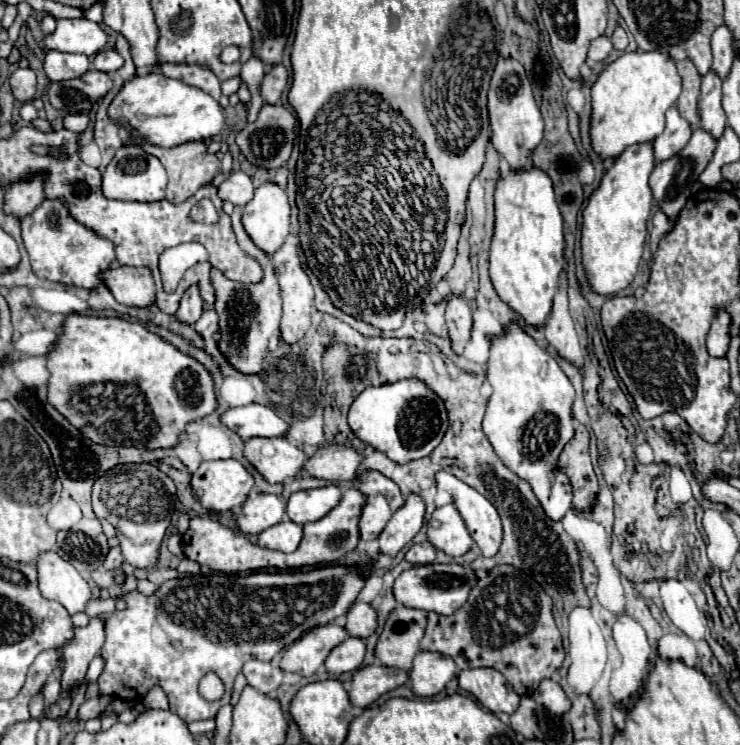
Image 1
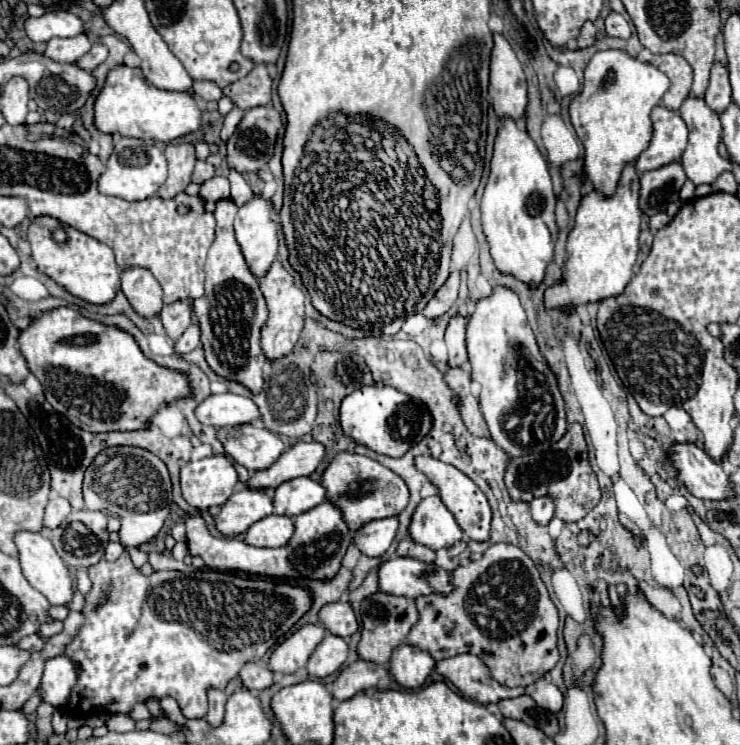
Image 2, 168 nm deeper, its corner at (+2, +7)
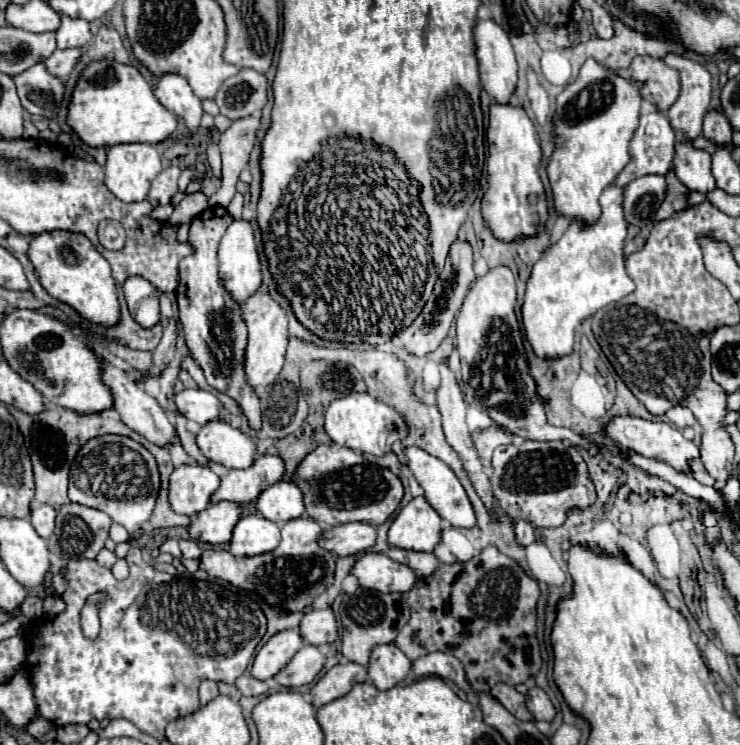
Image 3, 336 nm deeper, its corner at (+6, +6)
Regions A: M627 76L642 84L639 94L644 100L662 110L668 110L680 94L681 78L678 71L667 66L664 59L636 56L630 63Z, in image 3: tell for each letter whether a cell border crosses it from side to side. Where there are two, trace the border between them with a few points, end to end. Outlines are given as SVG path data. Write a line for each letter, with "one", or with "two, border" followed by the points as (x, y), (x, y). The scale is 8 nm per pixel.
A: one

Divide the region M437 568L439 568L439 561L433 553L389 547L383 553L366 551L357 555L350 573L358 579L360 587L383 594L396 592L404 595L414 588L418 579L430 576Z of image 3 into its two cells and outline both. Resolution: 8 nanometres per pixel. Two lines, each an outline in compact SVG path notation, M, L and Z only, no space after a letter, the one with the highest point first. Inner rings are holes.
M393 547L387 548L384 553L385 556L395 560L395 562L406 564L408 568L414 570L419 579L430 576L430 574L439 568L439 561L433 553L402 550L402 548Z
M366 551L357 555L350 573L358 579L360 587L391 594L405 594L414 588L419 577L406 564L395 562L385 553Z

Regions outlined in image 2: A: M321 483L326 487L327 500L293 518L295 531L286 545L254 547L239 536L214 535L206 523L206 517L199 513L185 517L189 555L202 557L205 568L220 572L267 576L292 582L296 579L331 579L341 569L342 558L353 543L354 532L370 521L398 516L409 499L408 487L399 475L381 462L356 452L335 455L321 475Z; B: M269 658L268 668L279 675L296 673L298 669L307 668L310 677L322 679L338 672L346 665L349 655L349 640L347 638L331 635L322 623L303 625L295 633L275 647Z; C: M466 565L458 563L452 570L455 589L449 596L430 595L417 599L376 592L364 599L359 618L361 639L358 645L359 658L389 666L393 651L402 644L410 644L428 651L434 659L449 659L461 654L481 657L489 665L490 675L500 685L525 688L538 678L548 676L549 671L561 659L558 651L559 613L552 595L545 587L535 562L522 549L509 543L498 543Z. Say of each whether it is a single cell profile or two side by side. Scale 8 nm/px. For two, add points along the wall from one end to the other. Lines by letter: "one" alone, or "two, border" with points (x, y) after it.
A: two, border (327, 500), (331, 500), (338, 507), (348, 528), (353, 533)
B: two, border (328, 634), (315, 647), (306, 662), (306, 666)
C: two, border (415, 599), (418, 617), (407, 633), (407, 643)

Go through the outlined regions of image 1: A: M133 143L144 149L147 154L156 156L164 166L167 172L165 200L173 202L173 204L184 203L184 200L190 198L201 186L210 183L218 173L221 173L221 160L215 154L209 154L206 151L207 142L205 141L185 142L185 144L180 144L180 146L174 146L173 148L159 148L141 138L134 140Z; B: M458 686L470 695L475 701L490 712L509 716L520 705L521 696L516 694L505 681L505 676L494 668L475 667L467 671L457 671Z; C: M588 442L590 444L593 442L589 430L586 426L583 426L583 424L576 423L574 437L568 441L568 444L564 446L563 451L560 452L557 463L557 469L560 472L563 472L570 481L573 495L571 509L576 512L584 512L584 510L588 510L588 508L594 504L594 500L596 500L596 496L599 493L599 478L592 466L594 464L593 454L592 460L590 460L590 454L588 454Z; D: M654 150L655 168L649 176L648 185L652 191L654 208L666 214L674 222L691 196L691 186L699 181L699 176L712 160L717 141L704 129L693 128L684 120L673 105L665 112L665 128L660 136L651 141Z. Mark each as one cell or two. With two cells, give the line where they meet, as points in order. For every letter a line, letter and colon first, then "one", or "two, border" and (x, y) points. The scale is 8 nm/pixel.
A: one
B: one
C: one
D: two, border (694, 128), (688, 141), (681, 149), (672, 157), (659, 161), (656, 164)

